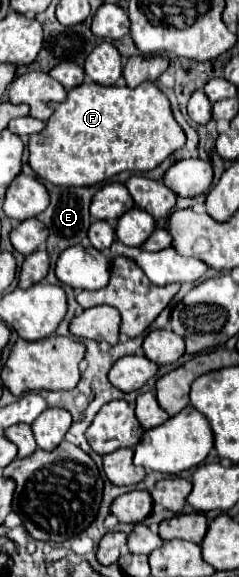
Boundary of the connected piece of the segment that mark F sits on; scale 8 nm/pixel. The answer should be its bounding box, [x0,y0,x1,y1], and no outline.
[29,81,185,187]

